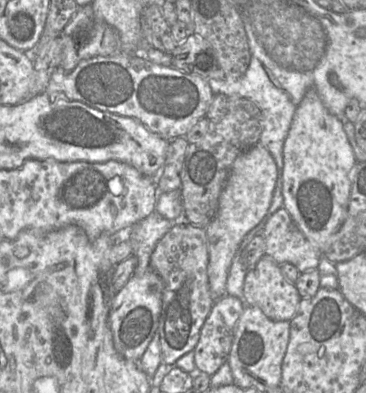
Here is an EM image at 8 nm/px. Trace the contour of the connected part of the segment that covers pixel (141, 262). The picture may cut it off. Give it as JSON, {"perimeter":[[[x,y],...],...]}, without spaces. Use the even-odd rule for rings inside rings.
{"perimeter":[[[153,212],[128,231],[115,235],[116,241],[128,240],[130,242],[133,255],[137,258],[137,264],[132,276],[142,276],[150,269],[149,264],[153,250],[158,241],[173,225],[174,221]]]}

